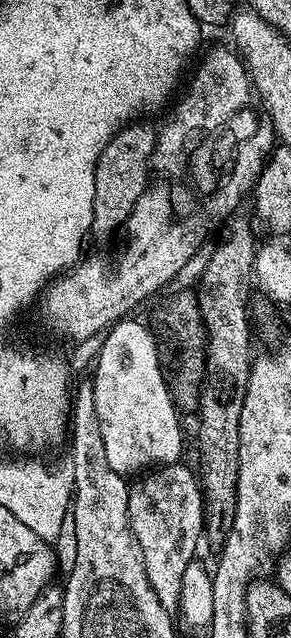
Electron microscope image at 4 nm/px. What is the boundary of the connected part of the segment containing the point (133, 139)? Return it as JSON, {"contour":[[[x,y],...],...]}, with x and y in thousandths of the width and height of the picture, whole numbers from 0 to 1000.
{"contour":[[[460,188],[440,197],[419,197],[388,218],[354,232],[354,238],[333,248],[333,257],[320,263],[320,287],[326,288],[326,307],[320,309],[320,357],[316,371],[333,371],[340,378],[361,379],[388,365],[412,362],[430,353],[436,339],[450,339],[450,326],[464,326],[464,313],[491,307],[491,301],[512,296],[519,281],[512,266],[526,252],[526,235],[540,229],[540,204],[512,188]]]}

